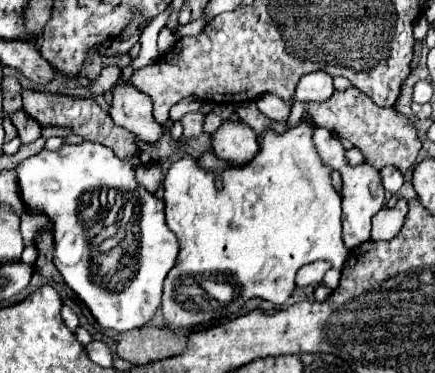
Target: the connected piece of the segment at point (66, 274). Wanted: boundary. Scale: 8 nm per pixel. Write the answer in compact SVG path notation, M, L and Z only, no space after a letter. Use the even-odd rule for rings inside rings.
M64 144L60 150L42 150L22 160L18 164L18 188L28 206L40 208L50 218L54 230L54 264L64 282L88 306L96 322L116 332L128 332L148 324L160 308L164 278L176 264L180 244L166 226L164 202L138 184L134 164L116 158L114 152L102 144ZM94 188L120 188L120 192L134 192L140 196L140 252L136 248L134 258L126 264L118 262L118 266L106 268L100 266L100 262L92 262L90 268L90 240L86 240L86 230L78 220L78 200L84 192L92 192Z

